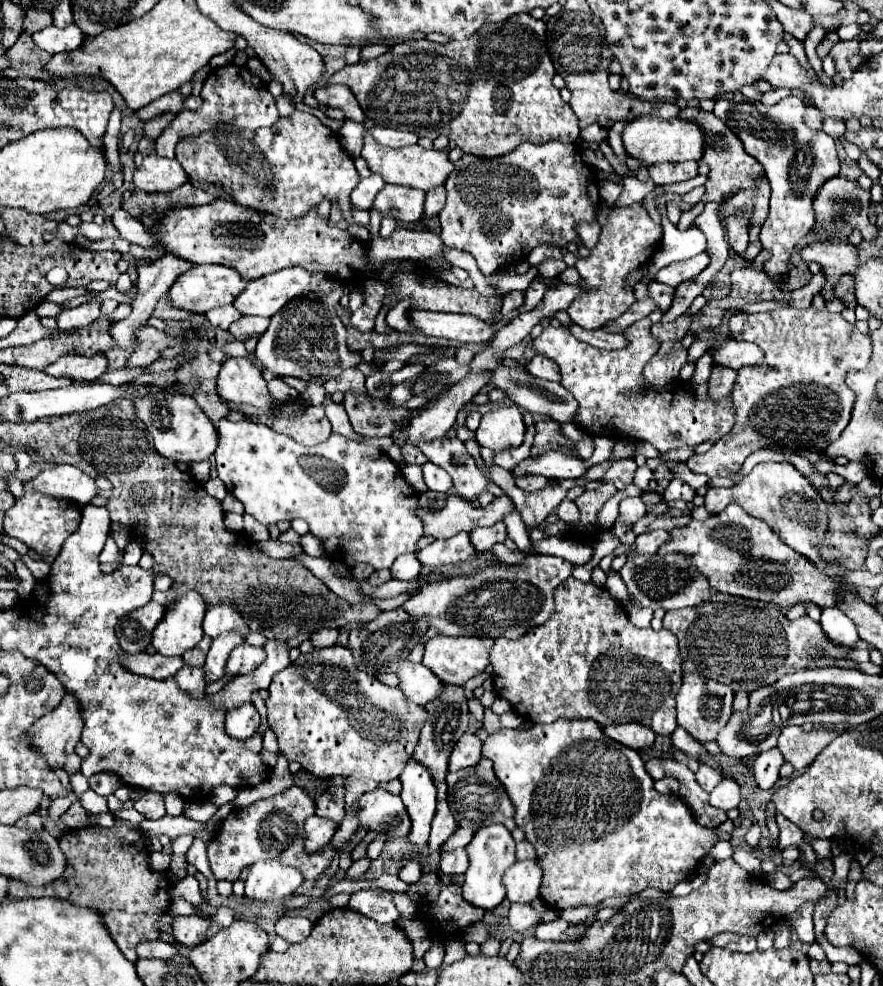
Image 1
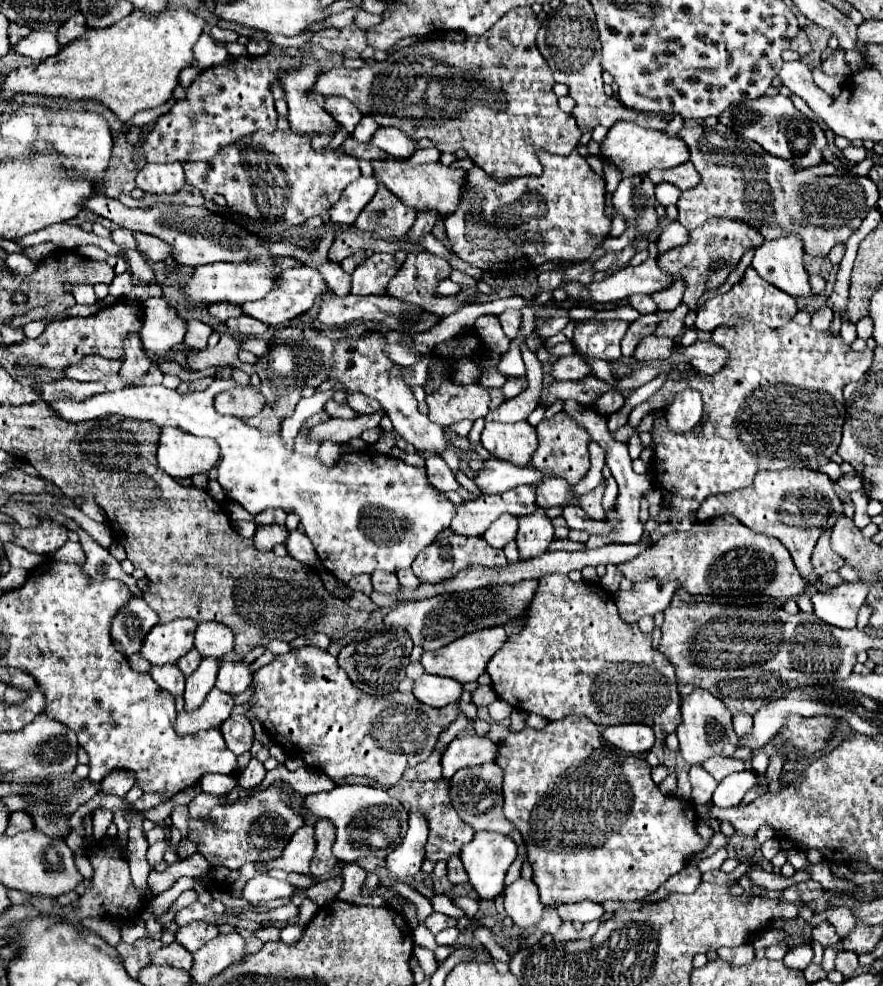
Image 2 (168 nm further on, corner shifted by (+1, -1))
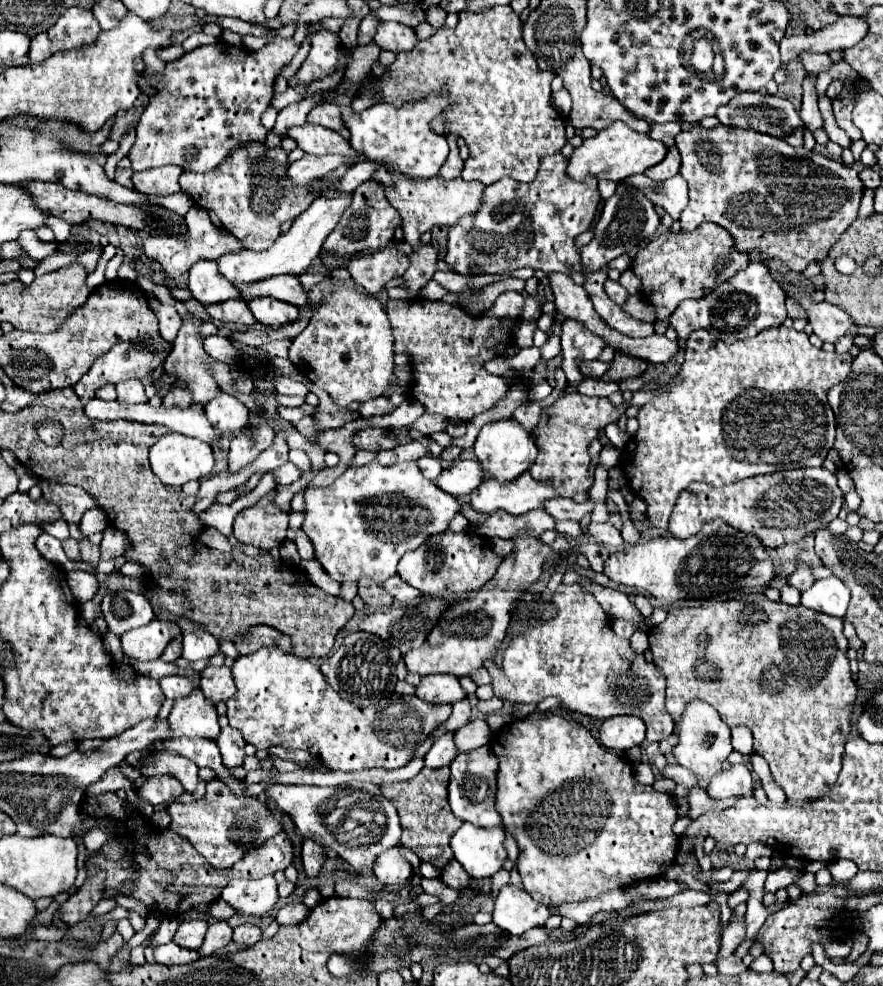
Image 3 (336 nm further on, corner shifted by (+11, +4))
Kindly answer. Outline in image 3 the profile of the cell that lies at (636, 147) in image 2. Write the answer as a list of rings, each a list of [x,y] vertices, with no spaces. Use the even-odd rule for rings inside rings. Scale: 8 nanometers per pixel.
[[[614,122],[608,128],[600,130],[594,138],[586,138],[582,146],[574,148],[572,156],[568,158],[568,176],[572,180],[584,180],[588,176],[594,176],[598,180],[622,182],[624,178],[642,174],[646,168],[662,162],[666,152],[668,150],[662,142],[652,140],[648,134],[634,132],[624,122]]]

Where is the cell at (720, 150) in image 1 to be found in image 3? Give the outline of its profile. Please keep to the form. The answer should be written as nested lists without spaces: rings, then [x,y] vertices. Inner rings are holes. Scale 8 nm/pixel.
[[[698,124],[676,136],[676,148],[682,154],[680,174],[690,186],[690,202],[680,216],[682,230],[690,232],[704,222],[714,222],[732,234],[738,252],[750,254],[756,250],[770,260],[778,258],[794,274],[804,272],[812,262],[822,262],[838,238],[858,218],[858,206],[864,190],[858,172],[830,160],[822,152],[794,148],[784,140],[758,134],[754,130],[730,126],[704,130]]]

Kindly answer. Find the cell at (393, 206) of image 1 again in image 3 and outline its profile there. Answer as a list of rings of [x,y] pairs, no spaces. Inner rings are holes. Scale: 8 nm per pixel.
[[[370,180],[356,188],[352,194],[352,202],[342,214],[336,228],[328,234],[322,250],[330,252],[334,256],[352,256],[358,252],[376,252],[378,248],[384,248],[394,238],[394,228],[400,226],[398,210],[390,206],[390,202],[384,198],[384,190],[378,184],[372,184]]]

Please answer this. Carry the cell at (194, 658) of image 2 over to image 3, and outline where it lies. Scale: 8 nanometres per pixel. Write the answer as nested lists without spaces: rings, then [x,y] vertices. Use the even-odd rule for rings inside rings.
[[[176,636],[168,646],[166,646],[166,650],[162,652],[162,660],[164,662],[174,662],[176,658],[180,658],[180,654],[182,654],[182,636]]]

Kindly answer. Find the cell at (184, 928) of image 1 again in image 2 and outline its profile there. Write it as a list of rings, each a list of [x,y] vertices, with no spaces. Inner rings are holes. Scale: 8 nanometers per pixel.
[[[194,921],[188,925],[182,925],[176,931],[176,943],[180,943],[184,949],[188,949],[190,953],[198,951],[204,943],[208,943],[210,939],[214,939],[218,935],[218,927],[212,923],[204,923],[204,921]]]

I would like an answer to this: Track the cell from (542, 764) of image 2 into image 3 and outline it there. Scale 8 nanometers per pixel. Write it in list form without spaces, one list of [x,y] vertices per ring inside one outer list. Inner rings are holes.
[[[546,716],[546,718],[520,718],[510,722],[508,726],[500,728],[496,734],[492,734],[490,740],[492,752],[498,756],[500,770],[498,770],[498,792],[496,792],[496,810],[502,816],[502,822],[506,830],[512,834],[512,838],[518,844],[520,858],[518,858],[518,872],[522,876],[522,882],[526,886],[526,892],[540,904],[550,906],[550,904],[564,904],[564,902],[584,902],[590,898],[598,898],[610,890],[630,886],[630,882],[644,880],[656,872],[662,872],[670,864],[674,864],[676,858],[676,848],[678,848],[678,836],[672,832],[674,822],[678,820],[676,816],[676,804],[674,798],[668,794],[656,792],[652,786],[640,784],[634,774],[632,766],[624,756],[616,756],[610,752],[604,752],[604,748],[596,742],[596,738],[578,722],[566,720],[560,716]]]

